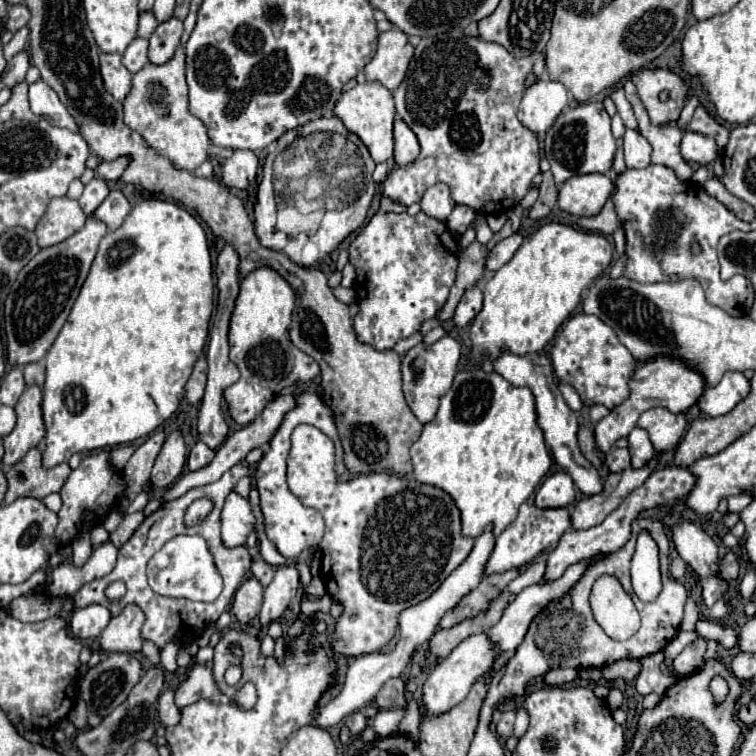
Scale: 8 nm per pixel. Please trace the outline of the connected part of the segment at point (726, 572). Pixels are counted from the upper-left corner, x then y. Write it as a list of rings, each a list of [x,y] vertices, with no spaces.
[[[728,551],[724,555],[724,559],[720,561],[720,573],[724,579],[732,581],[732,579],[738,579],[738,571],[740,571],[740,565],[738,565],[738,559],[732,551]]]

